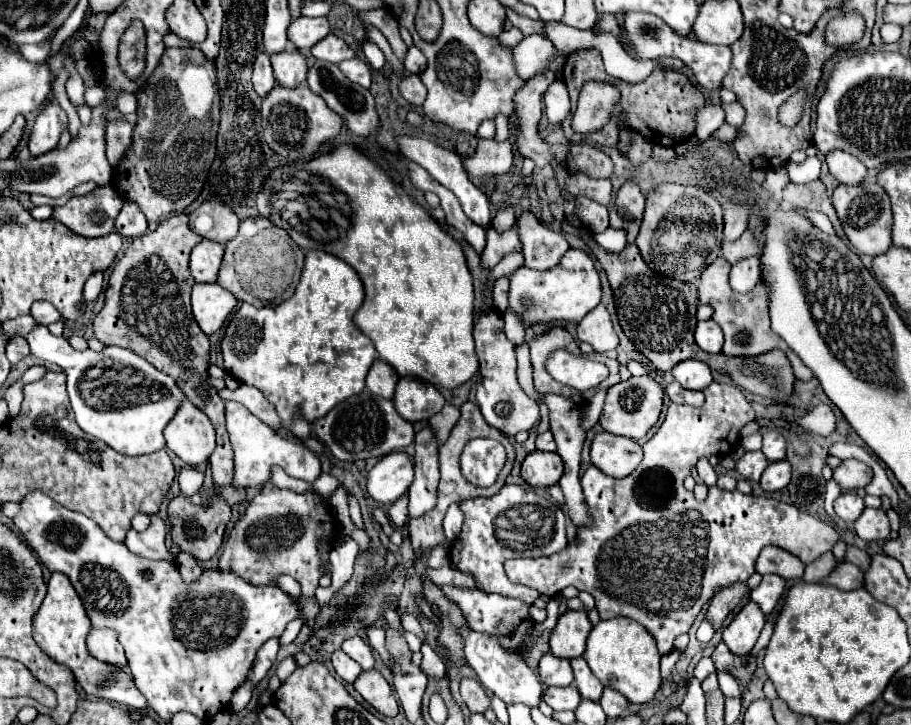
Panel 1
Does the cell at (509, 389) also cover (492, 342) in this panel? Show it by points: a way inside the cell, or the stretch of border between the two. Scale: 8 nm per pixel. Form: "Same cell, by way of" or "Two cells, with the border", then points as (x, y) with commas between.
Same cell, by way of (504, 366)

